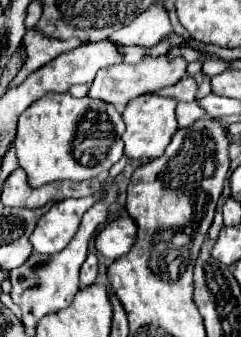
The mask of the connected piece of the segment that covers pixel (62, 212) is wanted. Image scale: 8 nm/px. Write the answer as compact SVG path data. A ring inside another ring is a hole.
M94 195L86 199L62 199L54 203L38 221L30 243L38 253L58 253L76 235L82 215L94 203Z

